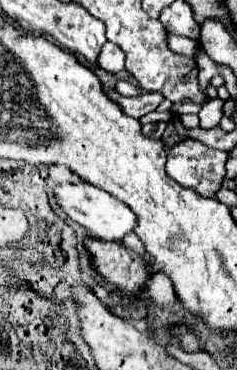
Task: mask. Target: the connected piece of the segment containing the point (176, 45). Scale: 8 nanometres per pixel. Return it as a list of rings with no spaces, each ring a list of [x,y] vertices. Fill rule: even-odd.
[[[167,34],[167,46],[169,46],[169,50],[173,50],[177,54],[185,54],[185,56],[193,58],[195,50],[199,48],[199,42],[183,38],[183,36],[177,36],[177,34]]]

